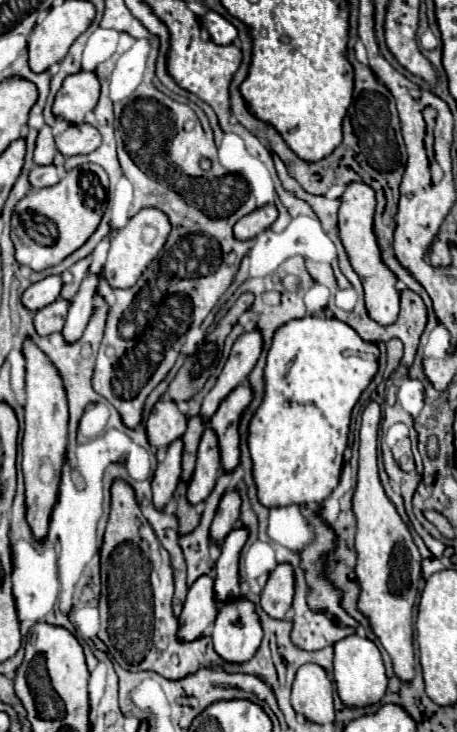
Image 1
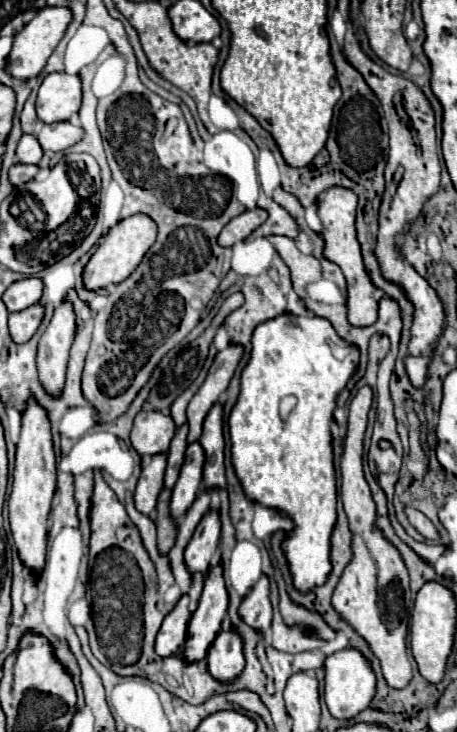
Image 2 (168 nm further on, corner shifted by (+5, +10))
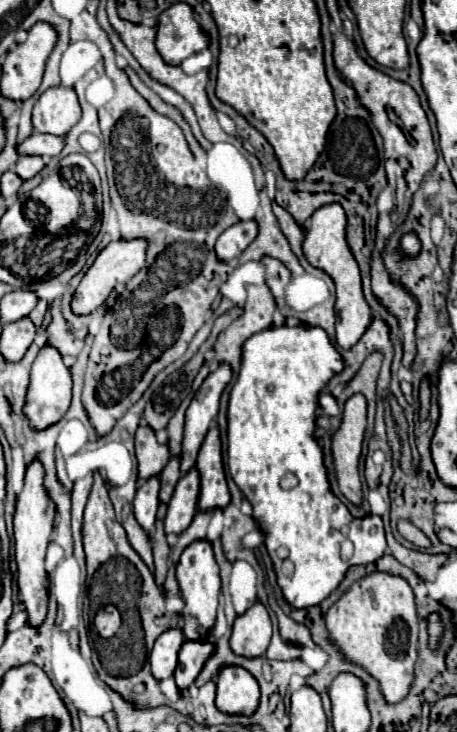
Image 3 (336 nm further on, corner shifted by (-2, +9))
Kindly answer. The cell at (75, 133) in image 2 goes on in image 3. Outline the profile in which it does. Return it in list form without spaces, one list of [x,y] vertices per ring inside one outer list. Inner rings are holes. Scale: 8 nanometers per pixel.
[[[32,133],[24,143],[18,145],[18,155],[40,155],[40,157],[54,157],[62,151],[64,139],[56,135],[40,135]]]

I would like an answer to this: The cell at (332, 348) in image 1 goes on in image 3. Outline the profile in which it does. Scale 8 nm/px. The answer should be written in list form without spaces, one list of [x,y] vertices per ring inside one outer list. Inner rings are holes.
[[[282,325],[278,329],[264,329],[242,345],[242,365],[228,399],[228,471],[252,505],[252,517],[264,533],[264,545],[272,559],[282,595],[294,609],[306,609],[322,603],[340,585],[350,567],[348,561],[340,559],[342,541],[348,539],[354,543],[352,565],[374,563],[386,553],[382,519],[378,515],[372,515],[372,519],[356,519],[348,507],[334,497],[326,477],[322,449],[312,437],[316,427],[318,393],[334,373],[342,371],[342,367],[340,353],[320,327]],[[286,473],[294,473],[300,481],[288,491],[280,487]]]

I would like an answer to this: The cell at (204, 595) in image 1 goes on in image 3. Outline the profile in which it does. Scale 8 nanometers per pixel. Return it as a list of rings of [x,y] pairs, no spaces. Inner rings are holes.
[[[180,629],[166,631],[156,639],[154,649],[150,651],[150,657],[148,657],[154,679],[164,681],[174,673],[182,643],[184,643],[184,635],[180,635]]]

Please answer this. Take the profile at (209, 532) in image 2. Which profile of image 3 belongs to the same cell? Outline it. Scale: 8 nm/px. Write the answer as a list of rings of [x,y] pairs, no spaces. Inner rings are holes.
[[[194,541],[184,549],[180,555],[180,561],[176,565],[176,579],[180,585],[180,595],[184,601],[184,609],[180,611],[180,617],[184,619],[184,625],[180,627],[186,641],[206,641],[208,635],[212,635],[216,613],[218,613],[218,595],[220,595],[220,575],[218,565],[214,561],[212,545],[208,541]]]

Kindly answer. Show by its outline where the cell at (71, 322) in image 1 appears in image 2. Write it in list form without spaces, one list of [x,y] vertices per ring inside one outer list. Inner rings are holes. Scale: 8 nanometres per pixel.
[[[71,302],[59,304],[53,314],[51,324],[43,332],[37,348],[37,368],[39,378],[53,396],[59,396],[65,382],[65,370],[69,360],[69,348],[75,336],[77,320]]]

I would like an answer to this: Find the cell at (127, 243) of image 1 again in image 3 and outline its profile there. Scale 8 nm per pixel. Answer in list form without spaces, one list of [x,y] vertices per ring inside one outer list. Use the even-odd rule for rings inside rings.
[[[132,239],[132,241],[112,241],[106,249],[100,251],[100,255],[96,257],[96,261],[92,263],[92,267],[86,271],[86,275],[82,277],[74,297],[72,297],[72,311],[76,315],[90,315],[92,311],[96,311],[110,295],[110,291],[118,285],[118,283],[126,283],[132,275],[136,275],[136,271],[140,271],[140,267],[144,265],[144,255],[146,255],[146,243],[144,239]]]

